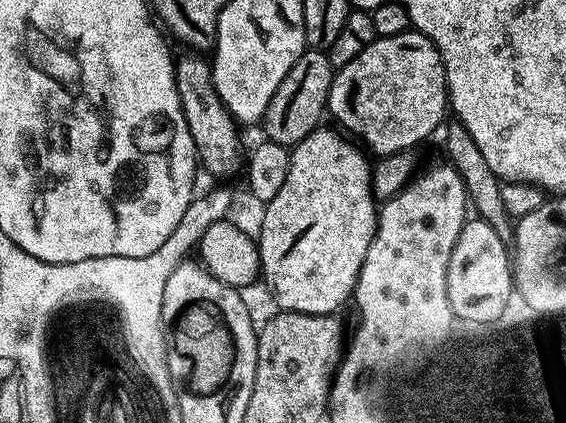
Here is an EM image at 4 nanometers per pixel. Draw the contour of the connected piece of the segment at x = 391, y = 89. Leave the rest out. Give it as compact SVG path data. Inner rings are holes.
M409 29L394 37L376 38L373 43L366 45L366 49L362 49L362 53L358 53L358 57L354 57L354 61L333 74L327 114L333 115L341 123L339 126L355 136L373 156L383 157L418 146L440 122L445 122L444 111L446 115L449 107L448 80L444 77L440 51L421 31Z

